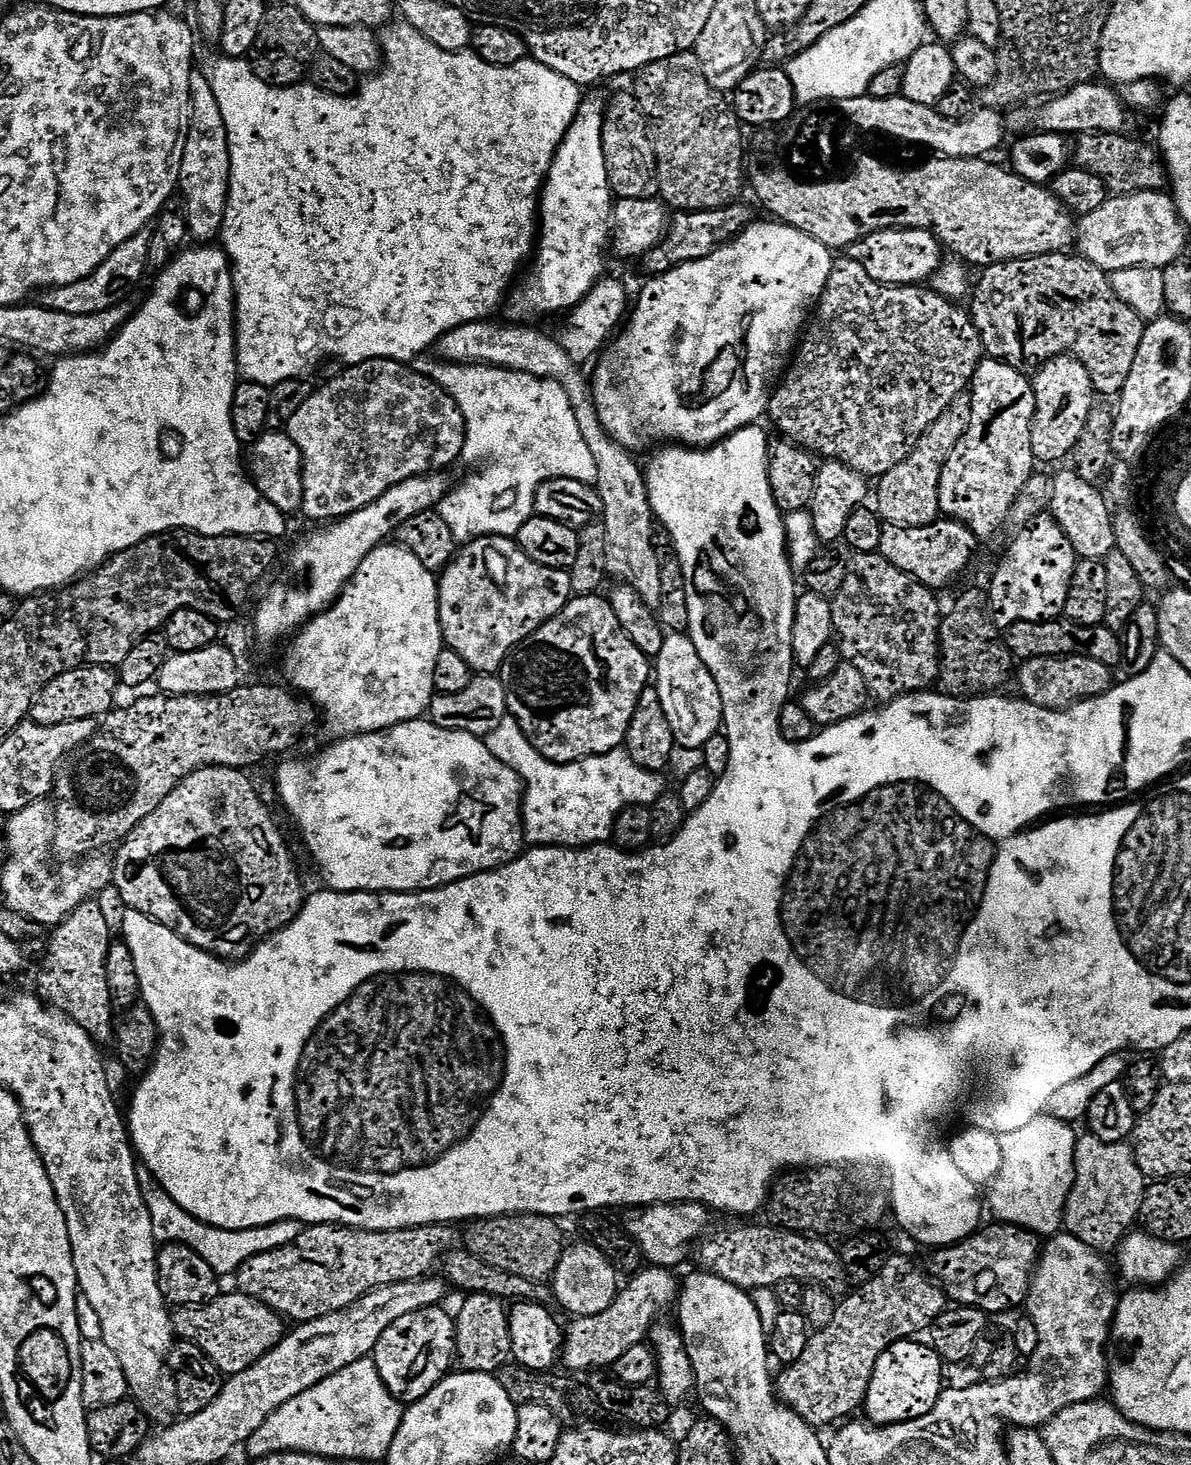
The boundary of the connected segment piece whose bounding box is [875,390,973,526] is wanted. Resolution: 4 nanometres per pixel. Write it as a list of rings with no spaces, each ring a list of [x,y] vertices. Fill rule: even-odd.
[[[969,391],[956,396],[952,406],[920,436],[911,454],[886,475],[879,477],[876,511],[885,523],[905,526],[928,525],[940,516],[940,480],[946,458],[970,426],[973,400]]]

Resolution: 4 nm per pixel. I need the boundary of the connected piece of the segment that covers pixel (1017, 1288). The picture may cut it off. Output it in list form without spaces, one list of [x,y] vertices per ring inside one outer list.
[[[994,1222],[988,1227],[961,1240],[957,1245],[937,1249],[933,1254],[930,1270],[943,1285],[952,1284],[958,1289],[961,1305],[983,1307],[994,1314],[1020,1307],[1027,1301],[1031,1282],[1038,1278],[1041,1256],[1032,1256],[1032,1240],[1042,1240],[1041,1233],[1031,1232],[1014,1224]]]

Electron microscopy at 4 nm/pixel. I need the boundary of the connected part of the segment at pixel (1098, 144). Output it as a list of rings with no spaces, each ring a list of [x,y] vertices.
[[[1082,132],[1074,140],[1074,160],[1081,168],[1103,177],[1109,193],[1154,192],[1165,187],[1169,179],[1163,155],[1155,143],[1147,144],[1136,136],[1118,132]]]

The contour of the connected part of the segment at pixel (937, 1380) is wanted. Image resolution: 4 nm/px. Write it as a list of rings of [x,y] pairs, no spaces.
[[[916,1338],[892,1343],[875,1363],[864,1403],[867,1417],[879,1425],[891,1424],[896,1418],[884,1416],[884,1412],[880,1412],[880,1416],[876,1418],[876,1408],[872,1408],[872,1400],[876,1400],[880,1408],[892,1408],[892,1412],[896,1412],[896,1408],[908,1408],[908,1412],[912,1412],[912,1419],[928,1414],[936,1406],[945,1387],[944,1368],[945,1361],[929,1343],[924,1344]]]

